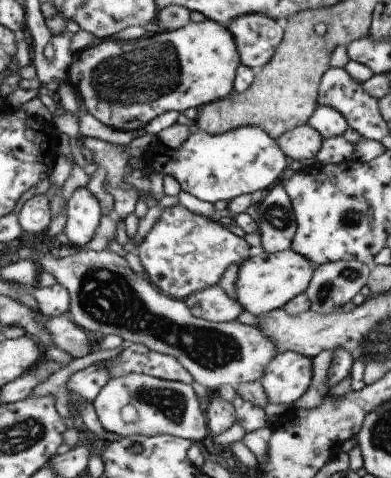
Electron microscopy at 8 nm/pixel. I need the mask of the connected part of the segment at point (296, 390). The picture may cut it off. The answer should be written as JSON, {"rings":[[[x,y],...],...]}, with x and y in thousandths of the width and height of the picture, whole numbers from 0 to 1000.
{"rings":[[[734,736],[691,759],[668,795],[691,845],[742,849],[793,814],[803,789],[798,753],[767,738]]]}

